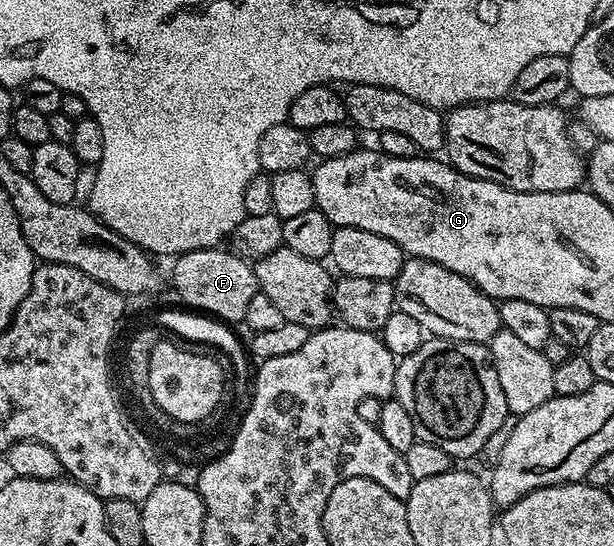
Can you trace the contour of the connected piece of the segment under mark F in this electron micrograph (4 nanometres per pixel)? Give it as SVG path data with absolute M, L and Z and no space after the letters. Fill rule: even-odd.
M211 248L208 250L189 250L186 254L179 254L174 262L174 290L187 302L185 304L191 311L201 312L205 315L221 319L227 324L245 323L248 304L252 296L259 294L258 281L254 275L253 265L247 259L231 252L226 248Z

